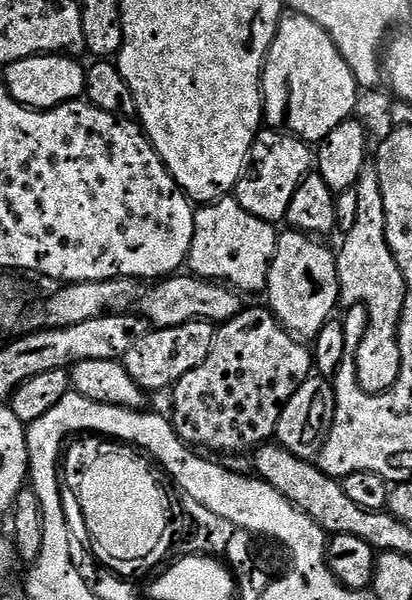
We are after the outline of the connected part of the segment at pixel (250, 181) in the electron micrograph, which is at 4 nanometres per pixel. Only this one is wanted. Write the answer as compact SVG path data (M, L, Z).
M262 128L258 130L257 139L251 144L245 170L237 181L237 202L247 212L251 212L251 216L259 216L259 220L274 224L284 223L287 208L291 208L291 196L295 196L295 188L303 184L314 166L315 150L310 143L288 132Z

